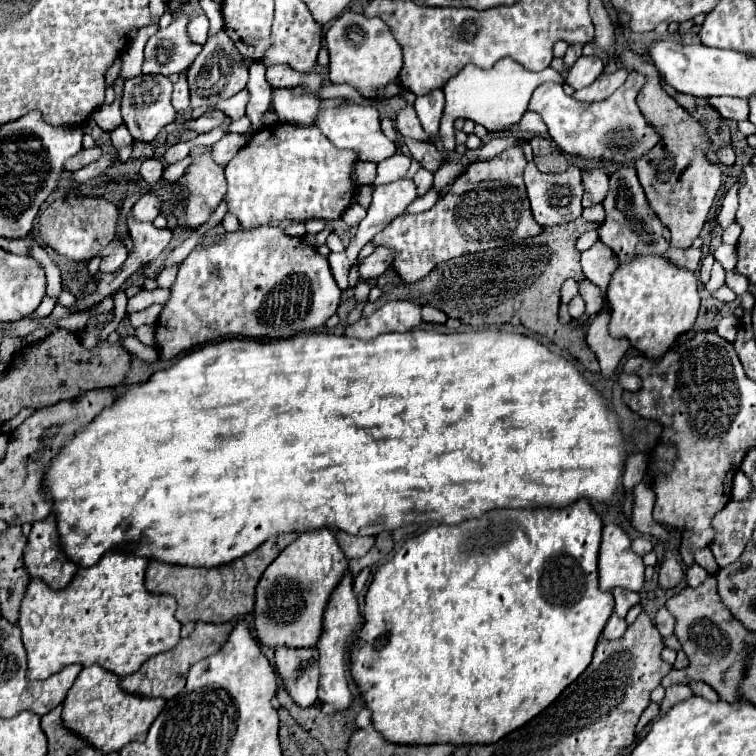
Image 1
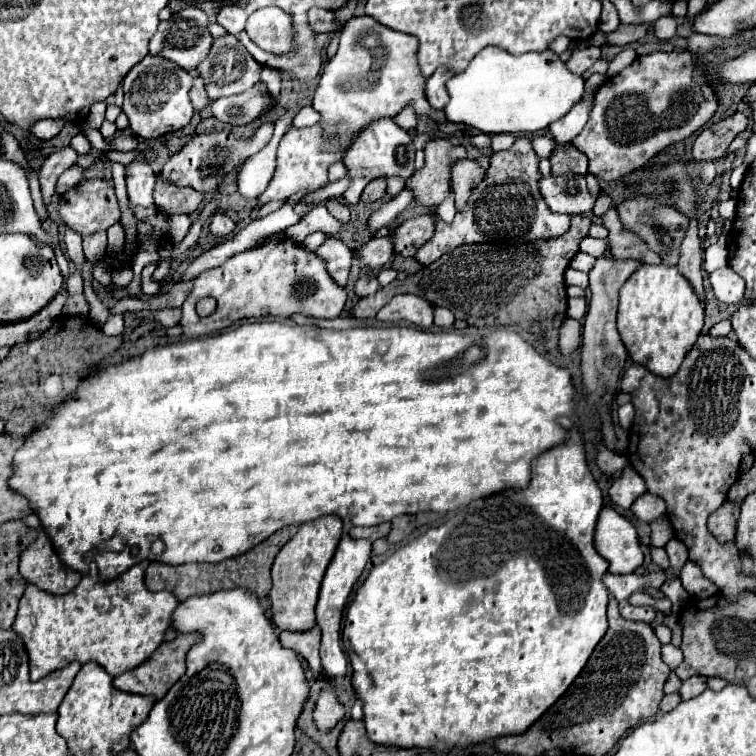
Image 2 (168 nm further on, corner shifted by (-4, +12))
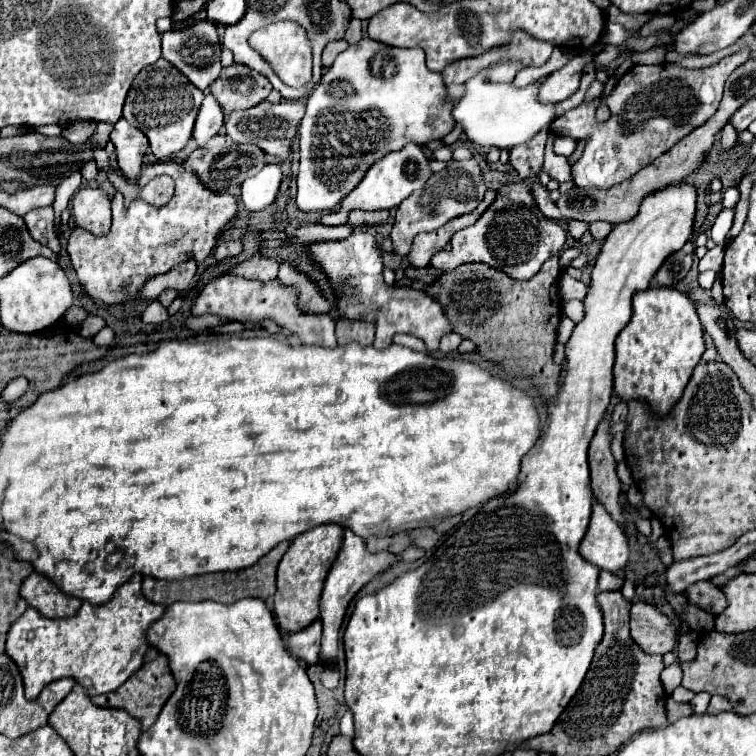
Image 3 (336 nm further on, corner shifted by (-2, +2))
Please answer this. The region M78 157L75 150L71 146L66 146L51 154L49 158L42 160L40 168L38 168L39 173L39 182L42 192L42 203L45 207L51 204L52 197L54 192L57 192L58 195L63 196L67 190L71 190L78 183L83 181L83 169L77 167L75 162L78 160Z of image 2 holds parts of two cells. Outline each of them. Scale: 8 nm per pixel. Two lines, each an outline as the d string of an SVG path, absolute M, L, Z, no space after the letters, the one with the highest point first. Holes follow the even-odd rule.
M66 146L51 154L49 158L42 160L38 173L42 203L45 207L51 204L50 201L54 196L56 181L58 181L60 174L71 166L74 166L78 157L71 146Z
M76 165L71 166L60 174L58 181L56 181L55 192L63 196L67 190L71 190L77 186L83 179L83 169Z

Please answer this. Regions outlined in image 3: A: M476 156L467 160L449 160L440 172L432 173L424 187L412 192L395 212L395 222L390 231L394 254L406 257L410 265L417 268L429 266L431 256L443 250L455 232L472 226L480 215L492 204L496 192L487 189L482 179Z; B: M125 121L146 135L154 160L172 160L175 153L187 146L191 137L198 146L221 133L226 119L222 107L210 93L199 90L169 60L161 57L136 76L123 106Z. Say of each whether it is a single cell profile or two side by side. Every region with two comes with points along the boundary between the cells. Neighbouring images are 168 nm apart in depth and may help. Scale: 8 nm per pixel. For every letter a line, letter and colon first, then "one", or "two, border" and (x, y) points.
A: two, border (487, 189), (470, 211), (452, 217), (433, 230), (421, 231), (412, 240), (405, 256)
B: two, border (206, 92), (195, 115), (192, 136)

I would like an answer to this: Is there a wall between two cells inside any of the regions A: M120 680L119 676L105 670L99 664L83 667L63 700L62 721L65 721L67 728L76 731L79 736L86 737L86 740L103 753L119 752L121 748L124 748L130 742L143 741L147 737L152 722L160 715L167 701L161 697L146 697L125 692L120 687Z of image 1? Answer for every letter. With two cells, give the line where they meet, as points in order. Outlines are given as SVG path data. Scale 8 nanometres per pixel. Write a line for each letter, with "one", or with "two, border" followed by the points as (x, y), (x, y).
A: one

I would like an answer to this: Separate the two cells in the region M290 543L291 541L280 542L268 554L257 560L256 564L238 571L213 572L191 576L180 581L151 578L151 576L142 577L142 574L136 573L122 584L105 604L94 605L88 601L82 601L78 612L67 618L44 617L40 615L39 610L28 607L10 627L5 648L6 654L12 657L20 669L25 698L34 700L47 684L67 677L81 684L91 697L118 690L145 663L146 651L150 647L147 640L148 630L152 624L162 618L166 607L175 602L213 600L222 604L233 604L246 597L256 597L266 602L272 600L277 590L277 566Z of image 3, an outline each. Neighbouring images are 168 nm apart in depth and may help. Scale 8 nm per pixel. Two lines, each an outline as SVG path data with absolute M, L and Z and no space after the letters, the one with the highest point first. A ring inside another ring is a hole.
M282 541L277 544L268 554L257 560L256 564L238 571L213 572L209 574L191 576L180 581L163 580L143 577L142 592L145 598L154 603L168 607L175 602L199 602L213 600L222 604L233 604L237 600L246 597L256 597L266 602L272 600L277 590L277 566L288 550L291 541Z
M134 574L122 584L105 604L82 601L74 616L48 618L28 607L10 627L6 654L16 662L23 679L25 698L34 700L43 688L60 680L72 678L94 697L118 690L145 663L150 645L148 630L162 618L166 607L148 601L142 592L142 574Z

